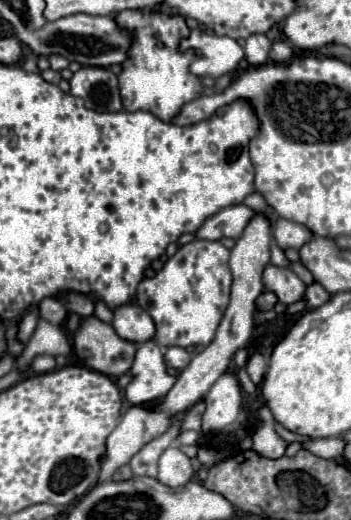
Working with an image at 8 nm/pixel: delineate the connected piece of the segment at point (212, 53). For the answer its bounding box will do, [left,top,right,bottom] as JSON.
[179,30,243,78]

